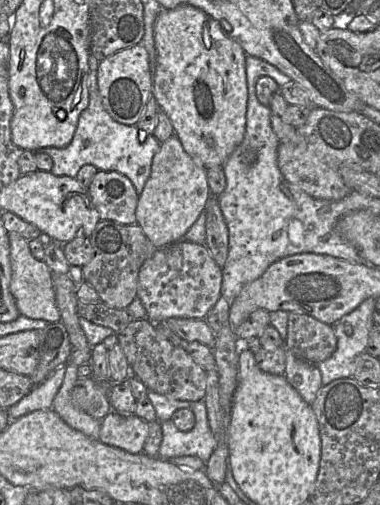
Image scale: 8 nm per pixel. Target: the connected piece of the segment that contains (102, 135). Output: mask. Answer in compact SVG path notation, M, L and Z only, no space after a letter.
M92 61L92 81L88 78L89 104L80 114L76 131L70 144L64 148L46 147L37 151L48 154L53 167L51 173L55 176L76 178L80 168L86 164L95 166L102 171L116 171L125 175L134 185L139 195L151 173L154 155L160 149L161 143L153 134L143 134L136 125L125 125L115 121L105 110L97 83L99 61Z

